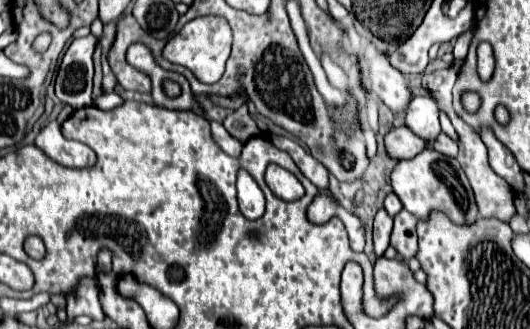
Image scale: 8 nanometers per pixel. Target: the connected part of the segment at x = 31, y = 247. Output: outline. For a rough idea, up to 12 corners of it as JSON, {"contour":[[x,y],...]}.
{"contour":[[28,237],[24,249],[32,259],[44,255],[44,243]]}

